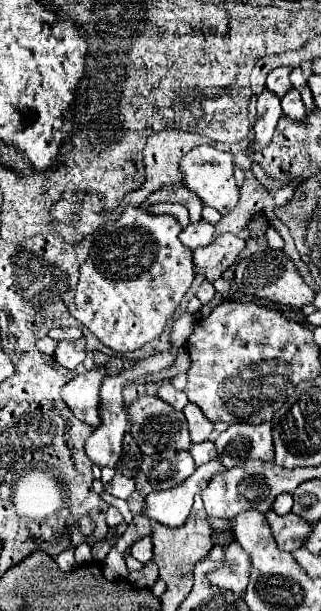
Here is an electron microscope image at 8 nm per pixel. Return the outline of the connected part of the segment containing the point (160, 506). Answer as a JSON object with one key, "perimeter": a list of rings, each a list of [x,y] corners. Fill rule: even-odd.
{"perimeter":[[[219,459],[199,465],[195,469],[195,473],[187,479],[187,483],[181,483],[181,487],[175,487],[171,491],[155,491],[155,493],[147,495],[145,513],[153,521],[159,521],[167,527],[181,527],[191,513],[193,497],[209,485],[213,475],[223,473],[223,471],[225,471],[225,467]]]}

